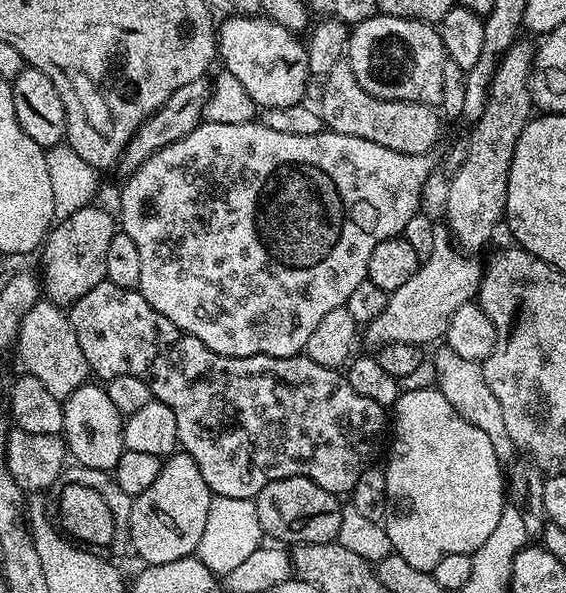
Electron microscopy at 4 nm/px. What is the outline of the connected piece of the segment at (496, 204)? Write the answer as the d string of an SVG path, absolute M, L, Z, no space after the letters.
M518 40L514 42L513 47L510 48L505 55L501 58L499 68L495 72L495 76L491 80L489 85L489 95L487 96L487 104L483 108L483 116L479 116L477 122L472 123L471 129L468 131L467 137L470 140L468 145L467 160L464 161L461 167L451 174L449 178L449 191L445 194L445 218L443 218L444 225L449 227L450 235L458 247L465 252L477 252L473 250L481 250L489 242L489 237L493 234L493 229L496 228L497 222L499 223L505 216L505 201L507 200L507 176L511 172L511 160L515 156L515 144L519 140L519 132L523 132L523 128L528 124L530 118L534 117L535 107L533 104L532 92L530 90L530 78L533 72L533 59L535 53L535 46L532 42L524 42L524 40Z

